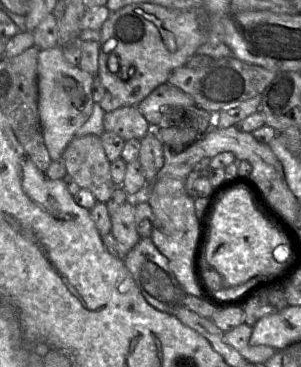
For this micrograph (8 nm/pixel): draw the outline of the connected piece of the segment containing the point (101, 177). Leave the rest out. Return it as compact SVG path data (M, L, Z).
M95 135L74 137L64 150L62 158L66 171L80 189L88 190L98 203L111 198L115 185L110 165L101 140Z

